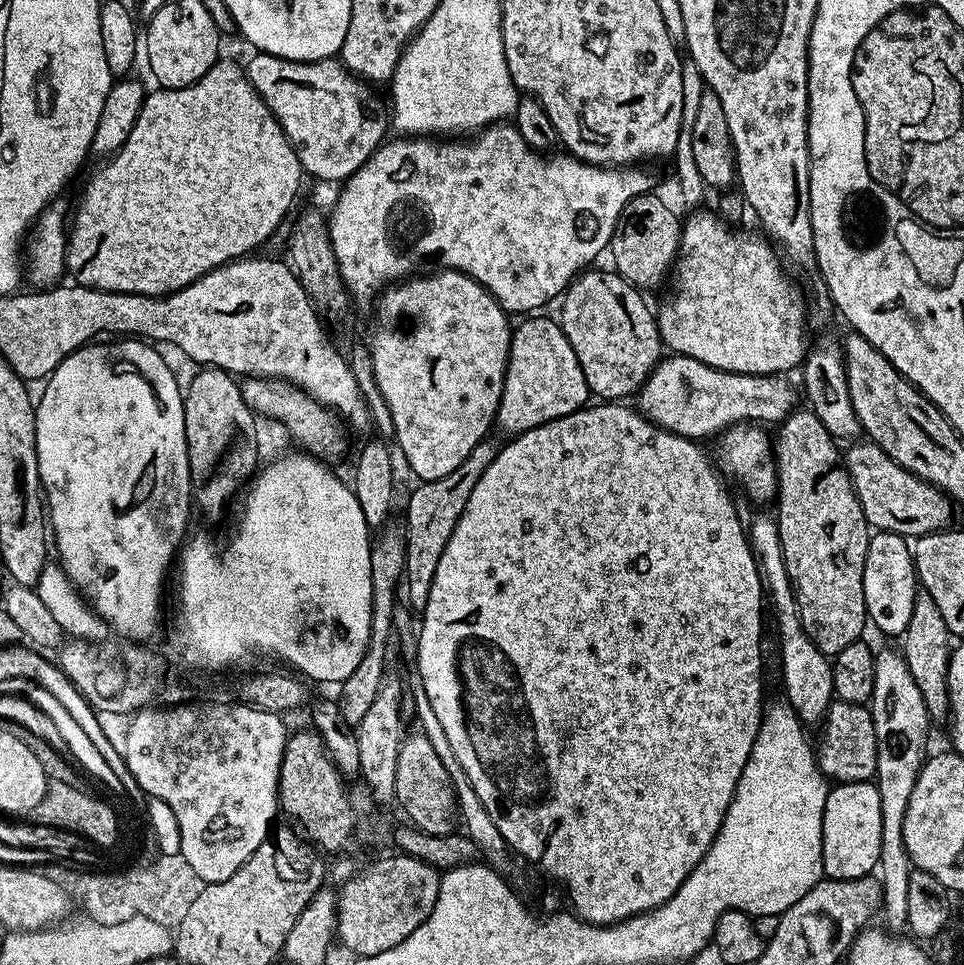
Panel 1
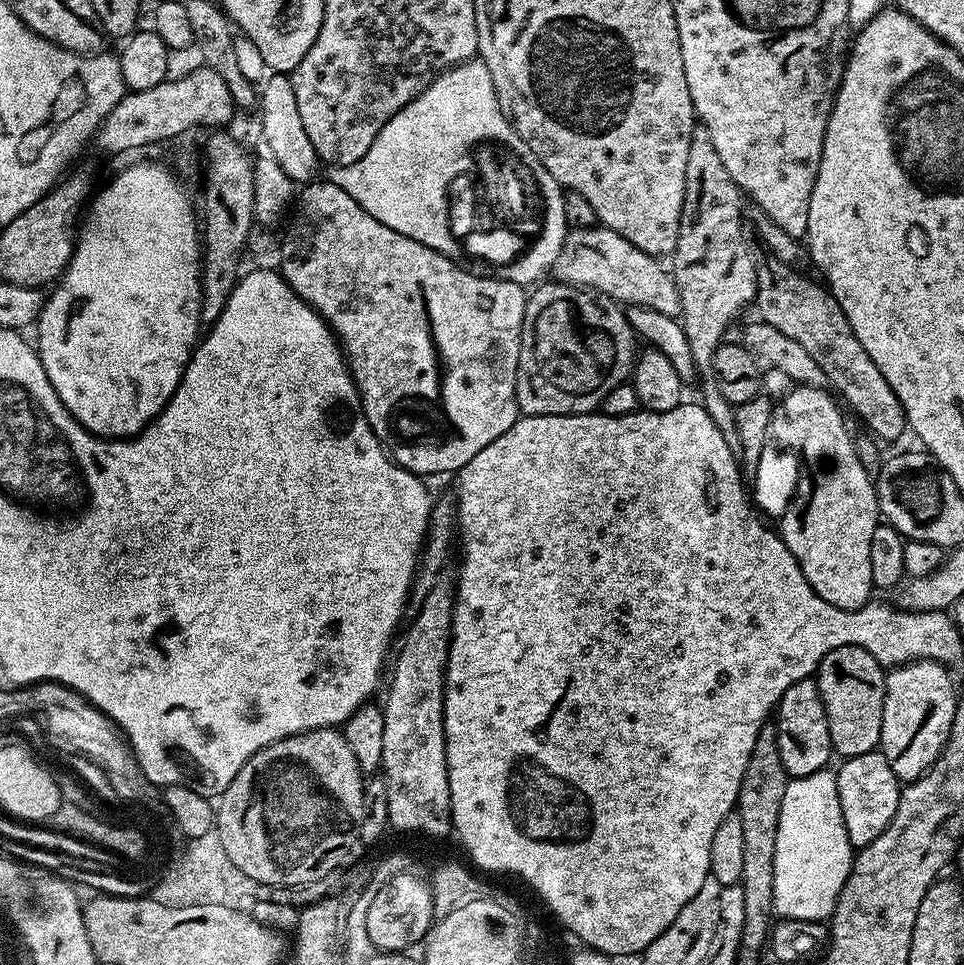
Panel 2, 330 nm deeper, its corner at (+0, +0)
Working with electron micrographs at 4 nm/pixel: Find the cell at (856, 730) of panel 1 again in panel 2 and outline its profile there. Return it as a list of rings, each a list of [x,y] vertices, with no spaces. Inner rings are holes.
[[[815,679],[794,682],[794,686],[790,686],[786,694],[782,694],[779,704],[776,705],[774,725],[778,753],[789,777],[809,776],[815,772],[825,771],[829,767],[828,759],[833,759],[834,756],[830,742],[830,726],[826,722],[822,694]]]

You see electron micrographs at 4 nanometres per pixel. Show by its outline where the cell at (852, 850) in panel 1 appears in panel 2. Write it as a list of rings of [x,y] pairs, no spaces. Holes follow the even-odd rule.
[[[879,750],[849,756],[841,764],[844,765],[837,767],[835,774],[842,818],[853,849],[859,850],[870,846],[870,842],[874,842],[874,838],[878,838],[878,834],[882,834],[882,830],[890,826],[894,810],[898,810],[902,784],[896,779],[890,763]]]

